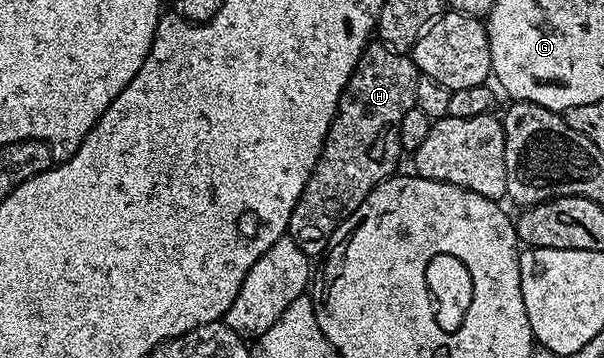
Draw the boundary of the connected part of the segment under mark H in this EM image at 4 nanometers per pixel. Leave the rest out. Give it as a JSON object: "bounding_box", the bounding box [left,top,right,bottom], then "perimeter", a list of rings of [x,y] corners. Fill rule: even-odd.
{"bounding_box":[288,40,419,256],"perimeter":[[[374,40],[362,52],[362,59],[354,69],[354,75],[348,80],[344,92],[338,101],[338,114],[332,120],[330,131],[318,163],[310,173],[308,184],[290,213],[290,229],[288,236],[309,256],[325,255],[330,249],[330,241],[340,228],[342,221],[352,213],[376,189],[380,183],[395,173],[398,157],[404,154],[400,144],[400,120],[404,120],[404,112],[416,105],[416,80],[419,69],[413,57],[397,54],[381,42]]]}

